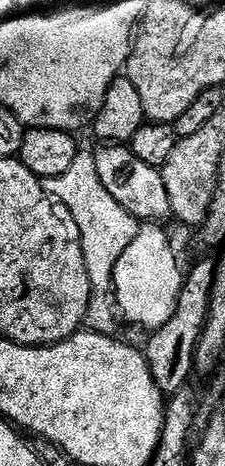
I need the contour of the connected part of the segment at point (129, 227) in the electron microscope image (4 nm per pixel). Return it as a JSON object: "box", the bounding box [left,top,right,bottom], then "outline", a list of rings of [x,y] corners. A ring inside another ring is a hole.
{"box":[41,163,140,335],"outline":[[[93,163],[84,165],[73,165],[68,167],[68,171],[64,171],[64,175],[43,177],[41,182],[55,201],[64,203],[64,207],[72,211],[72,219],[76,219],[76,227],[80,227],[80,243],[84,247],[84,263],[88,267],[90,280],[90,302],[85,328],[91,333],[114,335],[119,332],[117,329],[120,326],[120,317],[114,303],[114,268],[120,259],[122,248],[136,239],[140,222],[128,215],[128,211],[124,211],[124,207],[120,207],[120,203],[116,203],[112,195],[108,195]]]}

